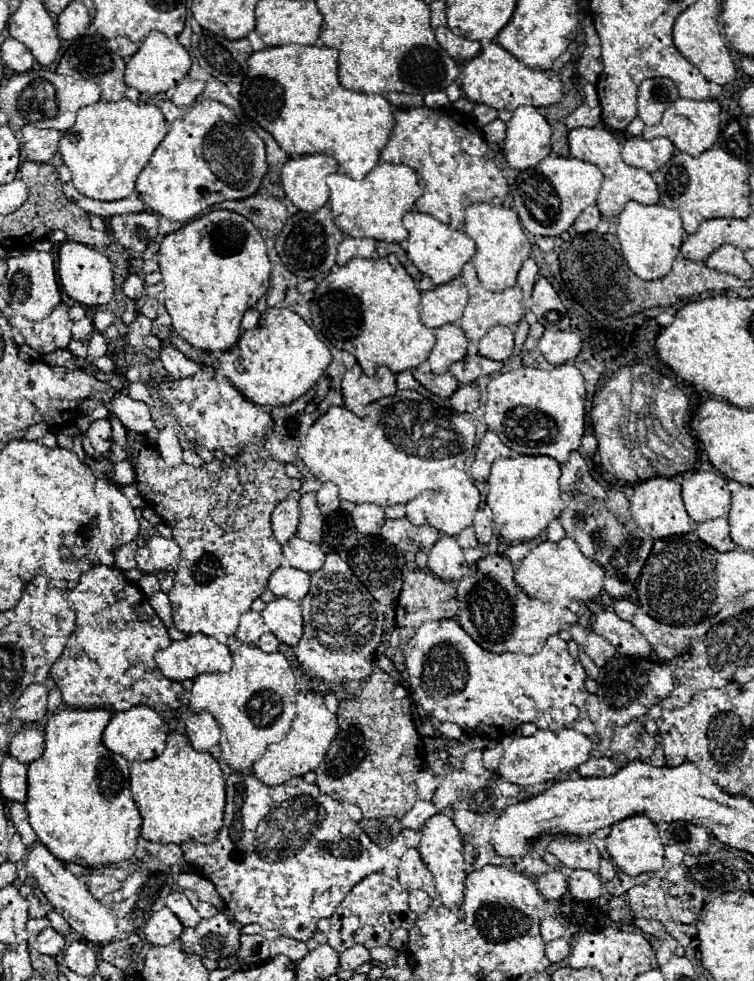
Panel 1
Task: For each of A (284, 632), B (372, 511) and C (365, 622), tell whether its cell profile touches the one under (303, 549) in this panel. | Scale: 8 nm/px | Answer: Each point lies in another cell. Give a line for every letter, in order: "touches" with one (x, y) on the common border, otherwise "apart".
A: apart
B: apart
C: touches (321, 567)

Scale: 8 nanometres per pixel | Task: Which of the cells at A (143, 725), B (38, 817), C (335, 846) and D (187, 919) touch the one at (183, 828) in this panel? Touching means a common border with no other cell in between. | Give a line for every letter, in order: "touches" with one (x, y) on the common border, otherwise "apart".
A: touches (154, 756)
B: touches (135, 801)
C: touches (219, 827)
D: apart

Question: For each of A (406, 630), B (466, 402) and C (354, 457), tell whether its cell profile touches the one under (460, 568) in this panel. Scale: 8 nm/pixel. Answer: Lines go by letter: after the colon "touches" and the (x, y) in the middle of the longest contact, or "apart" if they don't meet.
A: touches (439, 576)
B: apart
C: apart

